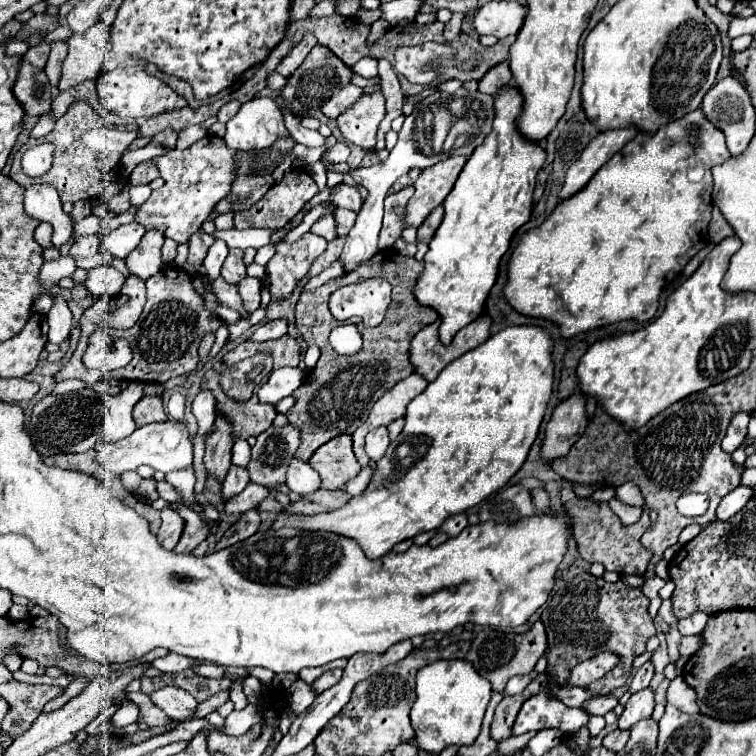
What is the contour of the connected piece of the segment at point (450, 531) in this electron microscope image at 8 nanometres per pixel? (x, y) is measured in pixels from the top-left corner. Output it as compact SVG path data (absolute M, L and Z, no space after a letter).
M461 513L461 515L453 515L453 517L449 517L449 519L443 523L443 527L441 527L439 531L445 531L447 535L455 537L455 535L459 535L465 527L467 527L467 515Z

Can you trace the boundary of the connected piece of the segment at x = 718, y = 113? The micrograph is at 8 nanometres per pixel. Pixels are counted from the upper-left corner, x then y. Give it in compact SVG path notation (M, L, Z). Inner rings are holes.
M725 77L721 79L717 85L713 85L707 95L703 97L701 109L705 113L705 117L725 133L727 139L727 149L731 151L731 155L739 155L747 149L749 141L755 135L755 109L751 105L749 93L745 91L745 87L735 79L735 77Z

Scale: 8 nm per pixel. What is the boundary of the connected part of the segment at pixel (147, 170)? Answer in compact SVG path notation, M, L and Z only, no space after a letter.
M145 161L145 163L141 163L141 165L137 165L137 167L133 169L133 173L131 173L131 177L129 177L129 183L131 183L131 185L147 185L147 183L151 183L155 177L159 177L159 171L157 171L155 163Z

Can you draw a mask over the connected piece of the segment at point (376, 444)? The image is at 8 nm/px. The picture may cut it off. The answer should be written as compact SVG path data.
M387 427L373 429L367 435L367 443L365 443L365 451L367 451L369 459L371 461L379 461L385 455L389 443L391 443L391 439L389 439L389 433L387 433Z

